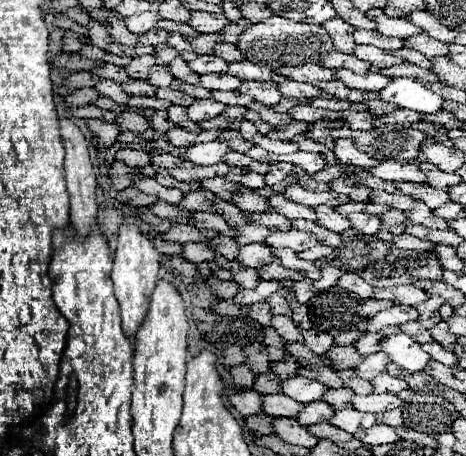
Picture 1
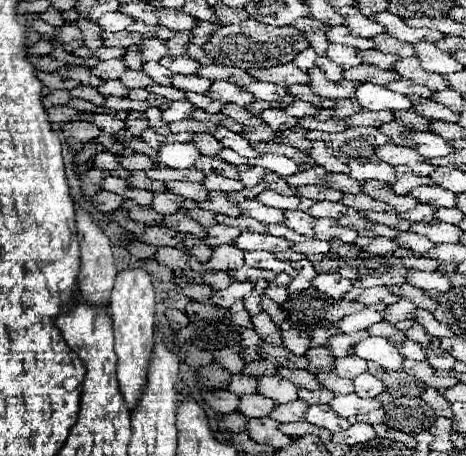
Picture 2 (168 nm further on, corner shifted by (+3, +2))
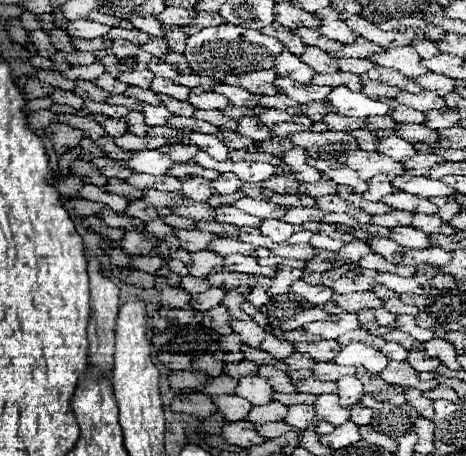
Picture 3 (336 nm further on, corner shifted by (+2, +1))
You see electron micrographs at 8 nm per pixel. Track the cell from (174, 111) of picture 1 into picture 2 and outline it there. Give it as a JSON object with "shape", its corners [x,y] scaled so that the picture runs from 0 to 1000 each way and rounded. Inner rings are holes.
{"shape":[[[315,237],[315,241],[307,246],[307,254],[311,254],[311,263],[320,268],[320,276],[324,276],[337,294],[363,294],[358,268],[345,259],[345,241],[341,241],[341,237]]]}

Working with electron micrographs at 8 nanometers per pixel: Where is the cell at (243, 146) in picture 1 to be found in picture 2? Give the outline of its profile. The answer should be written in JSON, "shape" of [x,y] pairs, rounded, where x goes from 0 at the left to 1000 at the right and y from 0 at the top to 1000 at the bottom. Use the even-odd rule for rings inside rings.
{"shape":[[[418,294],[414,311],[427,325],[427,333],[440,338],[440,342],[466,342],[470,329],[479,325],[453,294]]]}

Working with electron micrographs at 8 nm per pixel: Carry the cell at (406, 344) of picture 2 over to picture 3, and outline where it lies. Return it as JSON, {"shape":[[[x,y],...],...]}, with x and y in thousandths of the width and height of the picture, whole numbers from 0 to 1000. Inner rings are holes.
{"shape":[[[828,752],[820,761],[820,774],[833,779],[833,787],[876,787],[876,770],[858,752]]]}

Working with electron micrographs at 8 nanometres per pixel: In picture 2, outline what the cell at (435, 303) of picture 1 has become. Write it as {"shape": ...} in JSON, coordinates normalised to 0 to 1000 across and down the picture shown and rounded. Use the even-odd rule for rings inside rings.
{"shape":[[[861,654],[852,667],[830,671],[830,680],[826,680],[826,697],[822,697],[822,702],[835,706],[835,711],[843,711],[843,715],[878,719],[878,715],[886,711],[882,697],[886,697],[891,684],[895,684],[891,667],[878,662],[878,658],[869,658],[869,654]]]}

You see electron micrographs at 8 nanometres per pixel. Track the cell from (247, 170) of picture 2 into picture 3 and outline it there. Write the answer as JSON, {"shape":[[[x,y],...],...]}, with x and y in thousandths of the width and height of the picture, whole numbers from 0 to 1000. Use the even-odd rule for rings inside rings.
{"shape":[[[481,379],[459,397],[459,414],[468,423],[506,423],[506,419],[515,419],[515,406],[519,406],[519,397],[502,379]]]}

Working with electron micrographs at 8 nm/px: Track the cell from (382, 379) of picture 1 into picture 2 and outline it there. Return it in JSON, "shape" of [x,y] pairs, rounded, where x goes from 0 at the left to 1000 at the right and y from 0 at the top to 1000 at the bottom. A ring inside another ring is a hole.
{"shape":[[[779,816],[770,820],[762,833],[762,864],[770,873],[805,873],[809,864],[818,864],[826,855],[826,846],[818,842],[818,833],[809,833],[805,825],[796,825],[792,816]]]}

